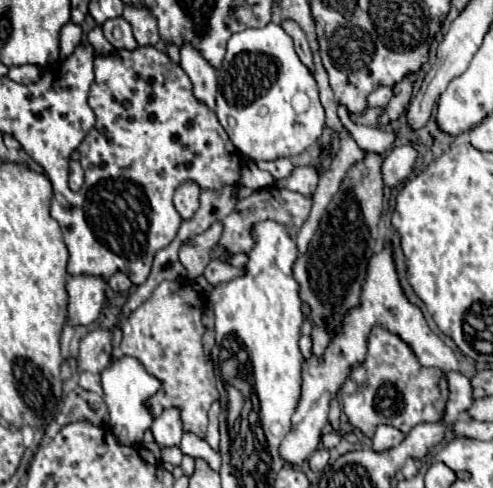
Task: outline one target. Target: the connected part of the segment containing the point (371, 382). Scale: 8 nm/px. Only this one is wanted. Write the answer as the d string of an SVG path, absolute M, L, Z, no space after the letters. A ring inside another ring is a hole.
M375 326L369 334L369 350L367 350L367 360L359 368L353 368L349 380L341 388L341 400L343 400L343 412L347 414L351 426L359 428L365 436L373 436L375 428L379 424L389 424L403 434L407 434L413 426L421 422L437 422L443 416L445 402L447 402L447 380L445 374L439 368L425 368L417 362L409 346L395 334L387 332L385 328Z

